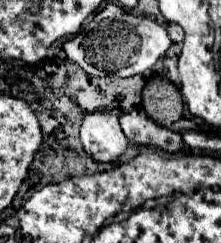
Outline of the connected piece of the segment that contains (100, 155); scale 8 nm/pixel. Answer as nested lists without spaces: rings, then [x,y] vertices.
[[[112,112],[88,114],[80,128],[80,140],[86,154],[96,162],[114,162],[128,148],[128,140],[118,124],[118,116]]]

